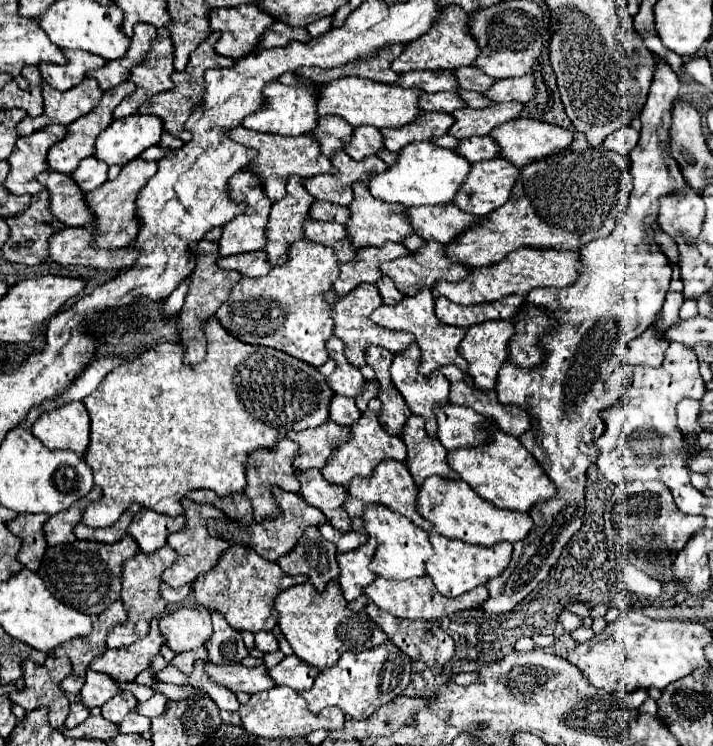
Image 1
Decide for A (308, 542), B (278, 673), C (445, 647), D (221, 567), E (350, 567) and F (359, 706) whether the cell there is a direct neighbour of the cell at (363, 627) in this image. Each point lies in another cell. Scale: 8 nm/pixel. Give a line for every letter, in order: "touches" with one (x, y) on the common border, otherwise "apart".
A: touches (325, 585)
B: touches (306, 662)
C: touches (369, 618)
D: touches (275, 598)
E: touches (342, 591)
F: touches (355, 652)

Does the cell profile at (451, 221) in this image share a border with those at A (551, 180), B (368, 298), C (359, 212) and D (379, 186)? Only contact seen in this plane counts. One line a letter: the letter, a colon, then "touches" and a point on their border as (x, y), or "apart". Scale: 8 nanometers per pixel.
A: touches (463, 230)
B: apart
C: touches (409, 220)
D: touches (429, 205)

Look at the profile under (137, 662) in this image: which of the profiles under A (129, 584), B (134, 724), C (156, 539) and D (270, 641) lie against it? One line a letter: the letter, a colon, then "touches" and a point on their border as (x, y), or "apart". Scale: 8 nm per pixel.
A: touches (136, 640)
B: apart
C: apart
D: apart

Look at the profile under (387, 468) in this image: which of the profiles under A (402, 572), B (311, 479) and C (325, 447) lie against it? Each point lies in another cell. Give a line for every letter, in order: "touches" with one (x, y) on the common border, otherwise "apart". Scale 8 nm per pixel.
A: touches (395, 512)
B: touches (344, 502)
C: apart

